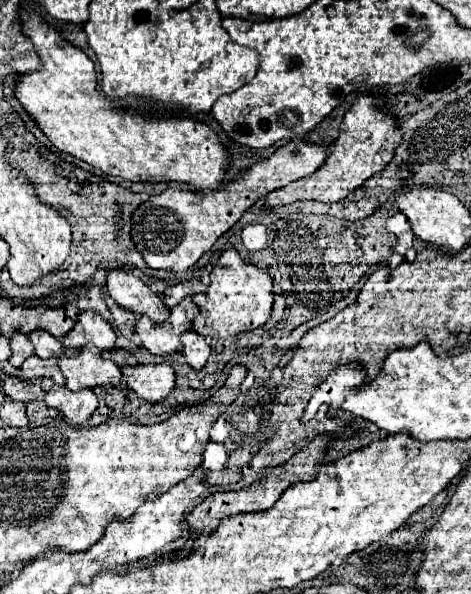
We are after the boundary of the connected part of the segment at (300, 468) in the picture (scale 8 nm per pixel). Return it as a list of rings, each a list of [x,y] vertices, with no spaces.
[[[328,434],[317,436],[304,450],[296,452],[286,464],[268,470],[268,478],[258,480],[258,482],[250,484],[248,488],[242,488],[238,492],[210,494],[204,502],[200,502],[188,514],[188,524],[190,524],[192,532],[196,532],[198,536],[208,536],[208,532],[212,532],[218,526],[220,518],[226,518],[226,516],[232,516],[232,514],[242,514],[242,512],[262,512],[262,510],[268,510],[280,498],[280,494],[284,494],[284,490],[288,486],[292,486],[296,482],[310,482],[310,480],[314,480],[316,478],[316,472],[318,472],[318,466],[322,464],[324,452],[328,448],[328,442],[330,442],[330,436]]]

